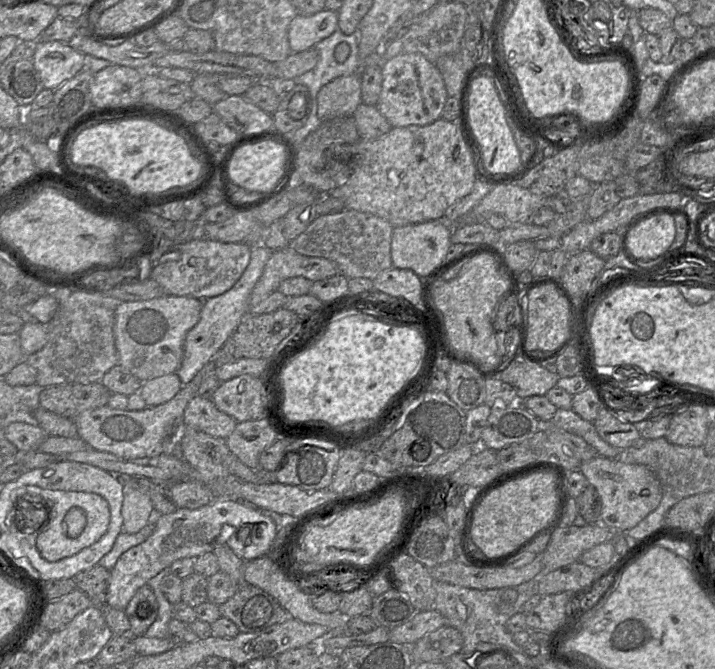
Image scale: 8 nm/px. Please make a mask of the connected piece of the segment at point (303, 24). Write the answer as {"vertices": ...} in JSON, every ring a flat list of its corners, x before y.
{"vertices":[[324,9,309,16,297,14,291,21,288,30,292,53,299,53,313,48,337,29,338,15,335,11]]}

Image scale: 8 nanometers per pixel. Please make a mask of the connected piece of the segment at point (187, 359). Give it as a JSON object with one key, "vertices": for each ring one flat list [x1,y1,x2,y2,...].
{"vertices":[[264,245,250,246,251,257,248,266,238,281,225,293,211,297,202,306,198,323,188,331,184,341,184,354,180,367,175,372,181,380,181,388,212,360,232,332,249,313,249,296,261,277,266,262,275,250]]}

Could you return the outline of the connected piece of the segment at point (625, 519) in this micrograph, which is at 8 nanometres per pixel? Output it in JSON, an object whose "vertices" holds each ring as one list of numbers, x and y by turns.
{"vertices":[[598,455,583,463,579,470,600,496,600,523,614,531,628,531,635,527,658,507,663,496,659,480,645,465]]}

